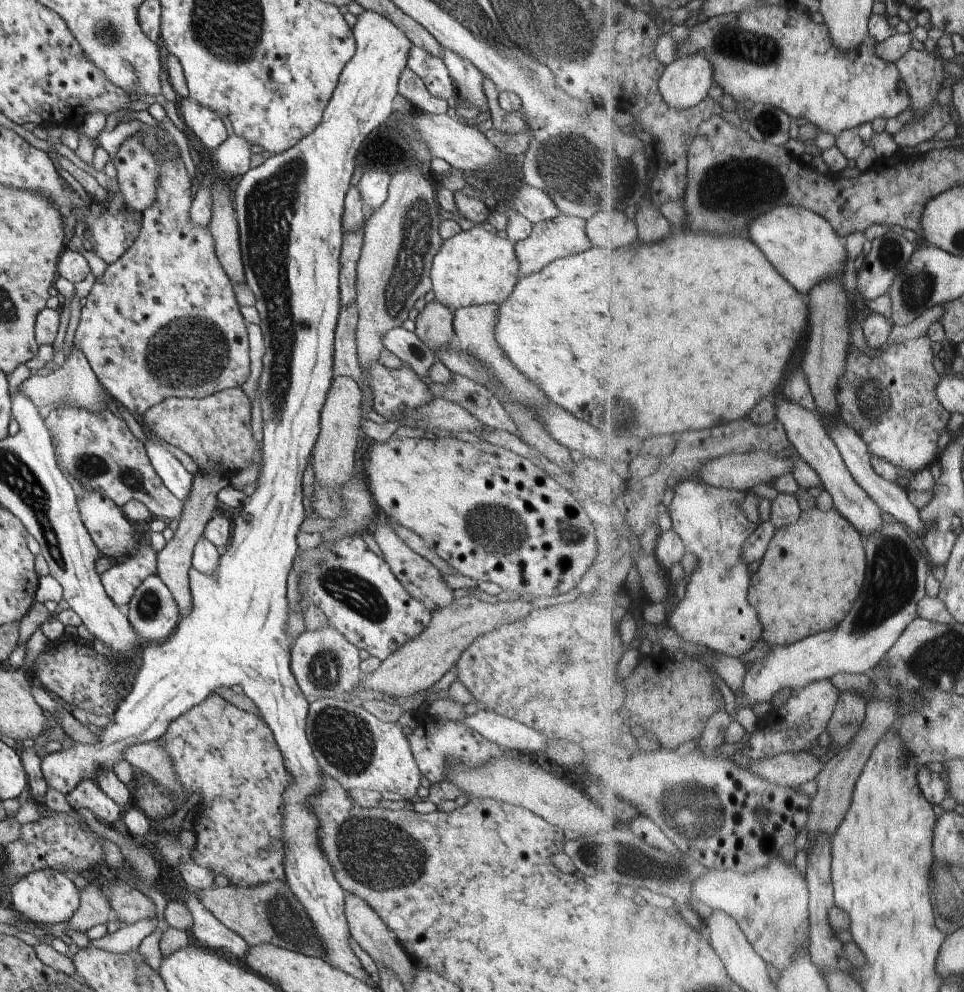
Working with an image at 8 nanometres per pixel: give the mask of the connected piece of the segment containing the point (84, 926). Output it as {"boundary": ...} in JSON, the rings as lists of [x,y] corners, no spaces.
{"boundary":[[[97,883],[88,885],[79,891],[79,905],[67,924],[68,930],[87,932],[96,924],[105,924],[112,916],[112,906],[108,896]]]}

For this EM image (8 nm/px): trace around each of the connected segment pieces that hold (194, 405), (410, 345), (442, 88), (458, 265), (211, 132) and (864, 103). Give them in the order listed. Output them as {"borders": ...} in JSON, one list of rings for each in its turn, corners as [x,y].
{"borders":[[[[236,387],[222,392],[216,392],[212,396],[206,398],[167,398],[164,402],[157,404],[147,410],[139,421],[143,427],[150,430],[154,436],[162,438],[164,442],[180,448],[182,452],[186,452],[194,462],[198,465],[199,470],[220,470],[222,474],[233,475],[248,466],[256,466],[260,471],[262,466],[262,457],[260,456],[260,445],[252,437],[252,425],[250,419],[252,416],[250,400],[244,394],[242,387]]],[[[403,326],[388,330],[382,336],[382,344],[386,350],[397,355],[404,364],[408,364],[420,376],[428,376],[428,370],[437,361],[433,350]]],[[[412,45],[407,67],[419,76],[431,96],[447,101],[456,96],[456,87],[448,68],[440,57],[432,55],[424,48]]],[[[481,225],[444,240],[432,262],[431,282],[435,300],[452,312],[471,305],[500,305],[520,280],[515,244],[509,238],[500,238],[498,234],[484,230]]],[[[187,98],[179,101],[184,124],[194,132],[206,150],[218,148],[229,137],[224,122],[214,111]]],[[[763,3],[756,11],[745,11],[742,13],[729,13],[726,15],[719,15],[716,17],[710,17],[704,24],[698,23],[690,33],[690,38],[684,40],[678,45],[678,52],[676,54],[676,60],[683,57],[695,55],[696,53],[702,53],[709,58],[710,61],[716,66],[717,69],[717,83],[724,89],[724,92],[731,95],[742,105],[744,100],[751,100],[756,103],[769,103],[773,106],[778,106],[783,110],[786,110],[793,118],[804,118],[809,123],[815,123],[821,130],[826,133],[832,133],[838,138],[842,132],[848,131],[852,128],[862,127],[864,124],[872,123],[876,118],[890,119],[900,116],[902,112],[906,112],[908,108],[912,107],[913,96],[910,92],[910,86],[905,82],[901,69],[897,63],[885,60],[882,54],[877,52],[876,46],[873,46],[869,42],[864,45],[860,45],[853,51],[845,51],[841,49],[833,33],[831,27],[826,23],[816,24],[816,20],[812,20],[810,13],[798,12],[798,16],[794,14],[792,18],[792,10],[790,10],[790,17],[783,7],[772,7],[771,5]]]]}

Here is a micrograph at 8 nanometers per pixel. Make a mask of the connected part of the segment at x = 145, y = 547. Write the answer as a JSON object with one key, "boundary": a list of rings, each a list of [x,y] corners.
{"boundary":[[[145,537],[140,539],[141,545],[128,556],[128,560],[120,559],[113,567],[101,574],[102,584],[106,594],[118,605],[124,606],[130,602],[130,598],[136,589],[148,576],[157,574],[157,552],[149,545]]]}

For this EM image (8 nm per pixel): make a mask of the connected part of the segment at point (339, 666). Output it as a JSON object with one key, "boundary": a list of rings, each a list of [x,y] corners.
{"boundary":[[[327,624],[326,628],[320,628],[320,630],[314,632],[304,631],[302,635],[298,636],[297,640],[293,640],[291,644],[291,670],[305,696],[318,699],[342,698],[344,694],[356,691],[362,678],[361,661],[358,653],[358,648],[352,646],[334,626]]]}

